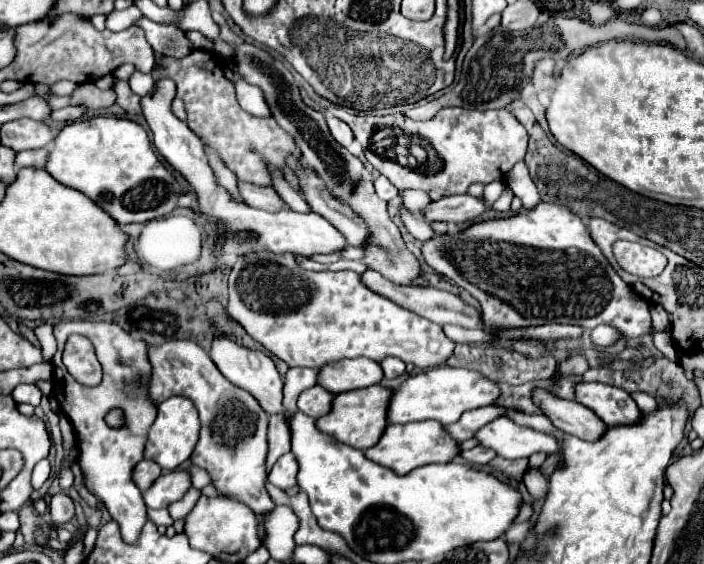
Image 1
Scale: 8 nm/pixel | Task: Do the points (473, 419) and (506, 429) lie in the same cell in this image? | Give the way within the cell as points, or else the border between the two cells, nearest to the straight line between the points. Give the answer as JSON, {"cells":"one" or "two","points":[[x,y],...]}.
{"cells":"two","points":[[474,437],[480,428],[504,415]]}

